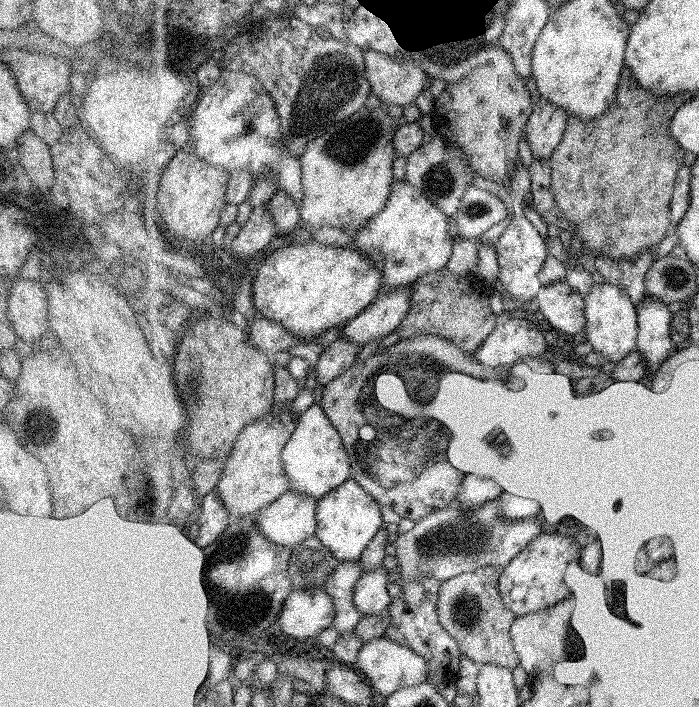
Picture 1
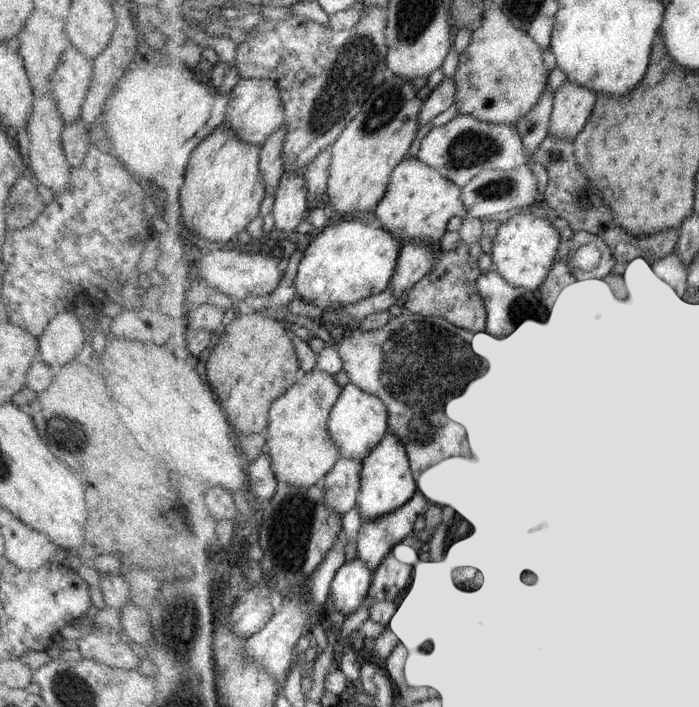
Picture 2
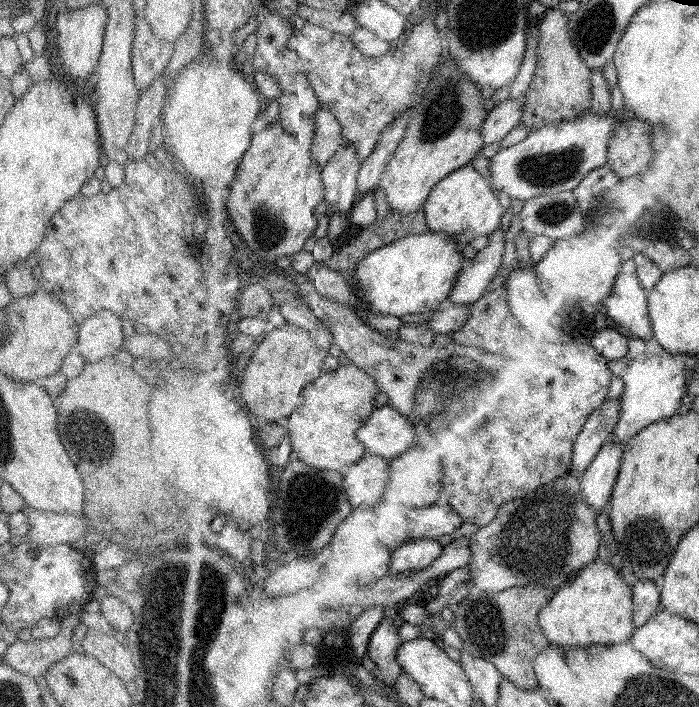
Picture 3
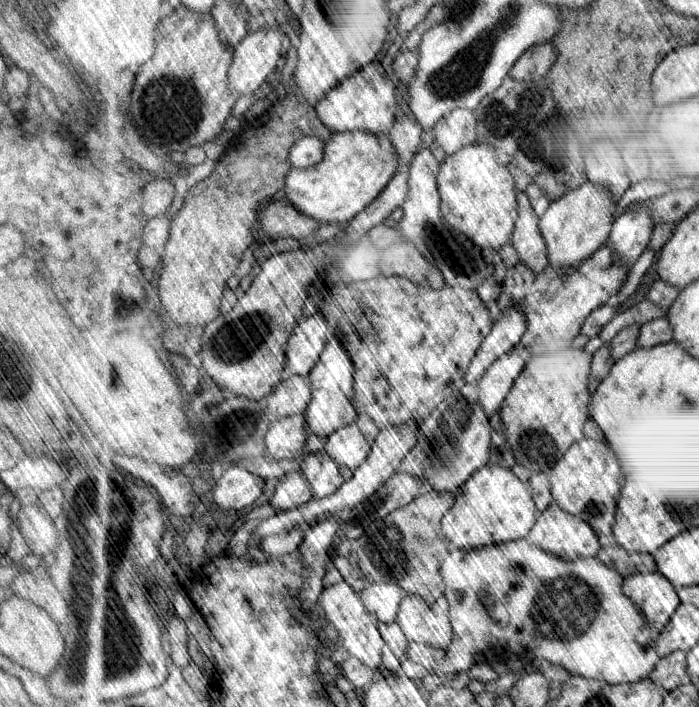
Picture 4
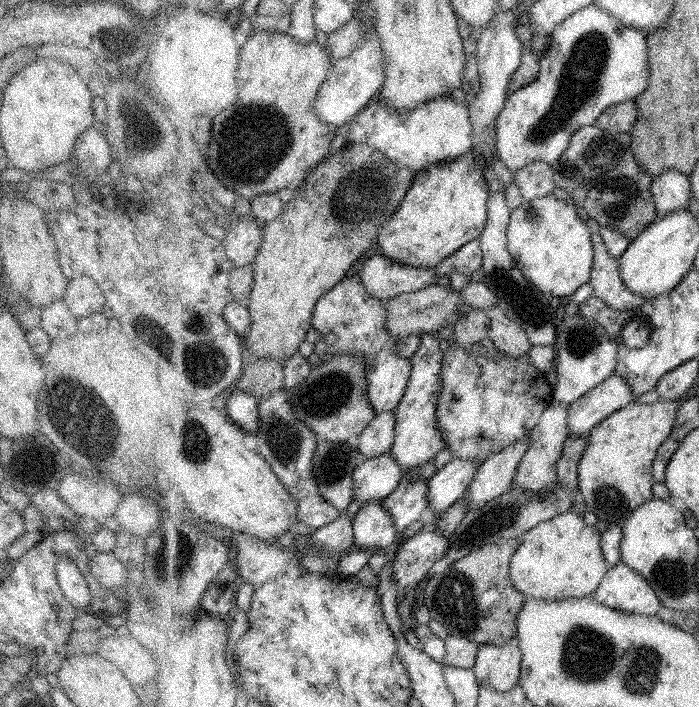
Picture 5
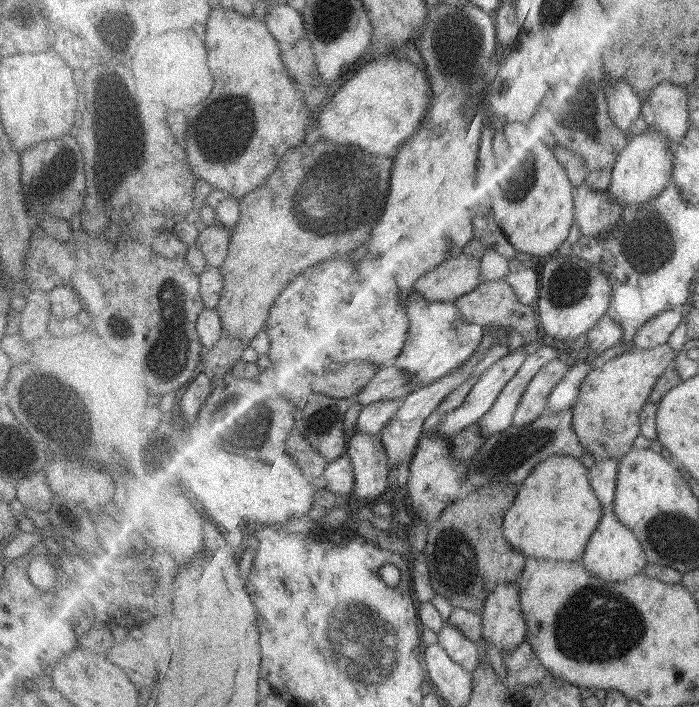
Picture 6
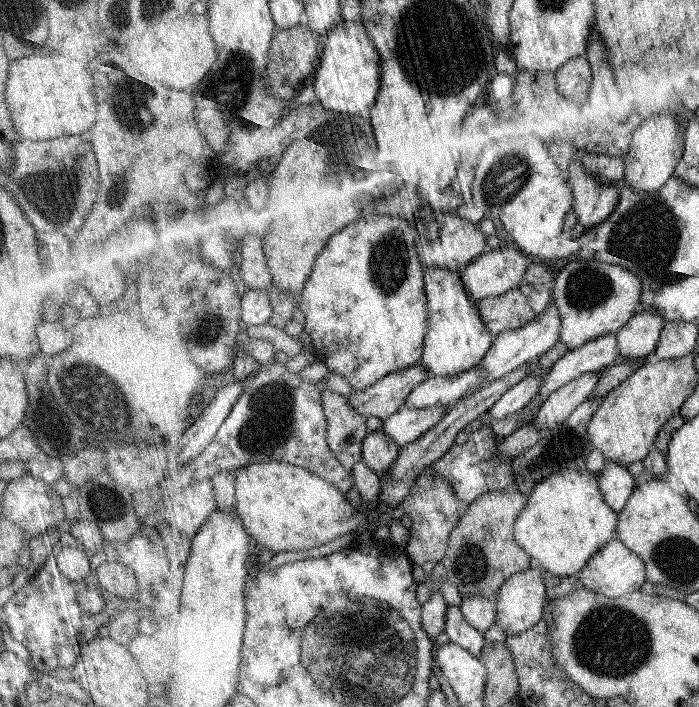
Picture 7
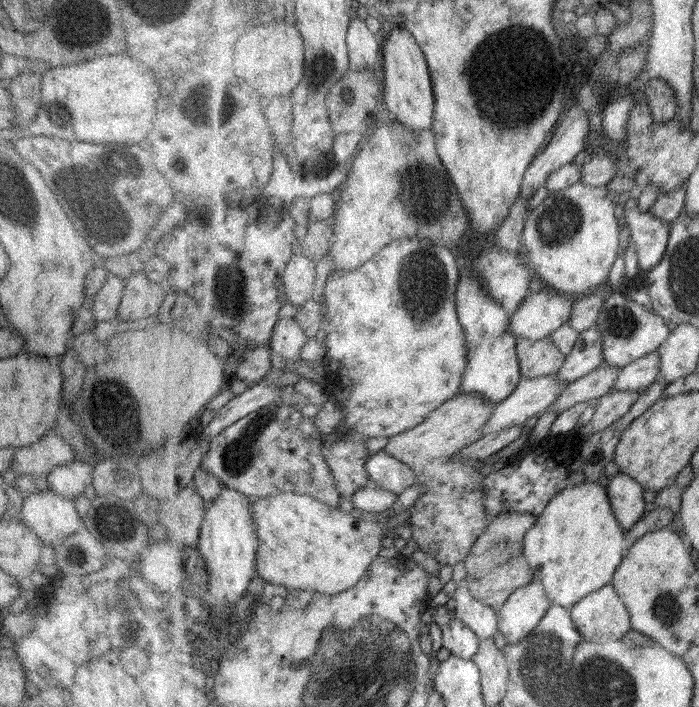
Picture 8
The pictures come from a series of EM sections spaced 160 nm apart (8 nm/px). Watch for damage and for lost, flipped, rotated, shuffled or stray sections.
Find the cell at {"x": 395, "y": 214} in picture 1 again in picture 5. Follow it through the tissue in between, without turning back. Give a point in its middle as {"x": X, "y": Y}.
{"x": 440, "y": 132}

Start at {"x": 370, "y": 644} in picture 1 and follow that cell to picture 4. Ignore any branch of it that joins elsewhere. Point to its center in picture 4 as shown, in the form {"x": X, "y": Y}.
{"x": 345, "y": 609}

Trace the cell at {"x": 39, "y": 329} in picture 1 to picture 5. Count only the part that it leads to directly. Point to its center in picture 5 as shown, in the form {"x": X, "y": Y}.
{"x": 82, "y": 296}

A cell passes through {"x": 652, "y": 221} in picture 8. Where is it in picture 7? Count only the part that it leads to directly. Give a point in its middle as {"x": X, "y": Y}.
{"x": 594, "y": 204}

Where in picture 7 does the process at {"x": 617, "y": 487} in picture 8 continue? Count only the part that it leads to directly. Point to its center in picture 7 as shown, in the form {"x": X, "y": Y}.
{"x": 617, "y": 485}

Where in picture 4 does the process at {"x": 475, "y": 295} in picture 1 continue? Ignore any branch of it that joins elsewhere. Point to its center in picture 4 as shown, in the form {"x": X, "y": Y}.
{"x": 406, "y": 259}

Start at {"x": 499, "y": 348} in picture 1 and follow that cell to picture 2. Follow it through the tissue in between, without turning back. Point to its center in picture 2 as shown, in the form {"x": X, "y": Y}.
{"x": 513, "y": 310}

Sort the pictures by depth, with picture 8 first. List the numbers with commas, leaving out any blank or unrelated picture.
8, 7, 6, 5, 4, 3, 2, 1

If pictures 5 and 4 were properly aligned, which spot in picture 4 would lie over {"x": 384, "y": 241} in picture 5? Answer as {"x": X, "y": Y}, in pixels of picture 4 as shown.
{"x": 313, "y": 183}

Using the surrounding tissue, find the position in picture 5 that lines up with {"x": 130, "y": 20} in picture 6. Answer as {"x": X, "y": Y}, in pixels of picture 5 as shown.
{"x": 166, "y": 22}

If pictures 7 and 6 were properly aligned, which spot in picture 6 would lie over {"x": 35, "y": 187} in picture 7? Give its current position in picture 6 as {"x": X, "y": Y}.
{"x": 29, "y": 194}

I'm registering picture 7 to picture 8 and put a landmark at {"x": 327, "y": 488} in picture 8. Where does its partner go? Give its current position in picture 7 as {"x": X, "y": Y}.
{"x": 328, "y": 456}

